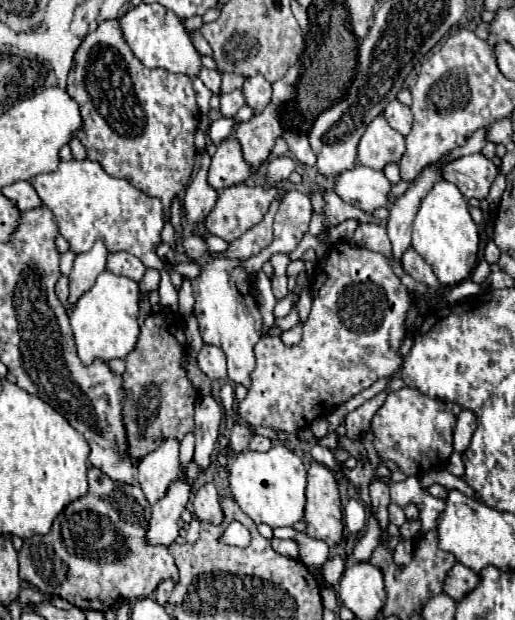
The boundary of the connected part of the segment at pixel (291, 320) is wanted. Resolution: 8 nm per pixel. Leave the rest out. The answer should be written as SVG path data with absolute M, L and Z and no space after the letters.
M293 308L292 311L285 317L276 318L275 326L279 327L281 330L289 330L295 327L299 322L299 316L296 308Z

